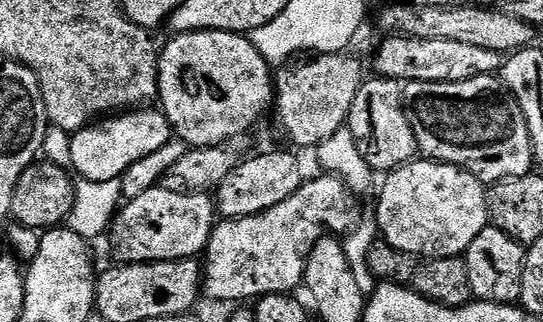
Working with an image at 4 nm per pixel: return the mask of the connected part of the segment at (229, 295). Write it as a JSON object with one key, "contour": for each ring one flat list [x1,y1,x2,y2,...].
{"contour":[[323,173,320,176,320,179,308,178,303,186,297,189,297,193,293,193,293,197,285,197,285,201,281,201,281,205,273,205,273,209,265,209,249,217,216,222,201,259,201,291,206,298,208,295,219,303,239,303,242,299,258,301,264,295,289,295,296,290,294,287,303,287,307,258,317,241,322,239,325,233,343,237,361,222,360,196,335,175]]}

